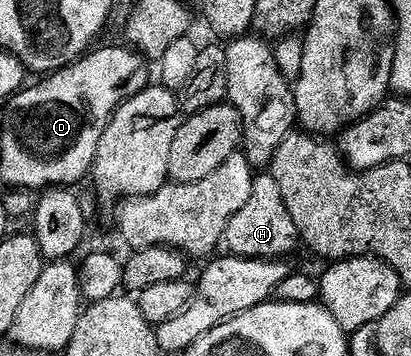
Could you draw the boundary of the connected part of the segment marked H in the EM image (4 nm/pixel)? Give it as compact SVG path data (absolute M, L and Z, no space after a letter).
M269 173L255 175L253 193L249 193L249 201L241 213L237 213L229 221L223 234L225 247L232 256L241 259L265 259L279 261L283 255L291 255L301 240L297 233L297 225L293 225L293 217L289 217L289 209L285 209L285 201L281 198L281 189L277 181Z

